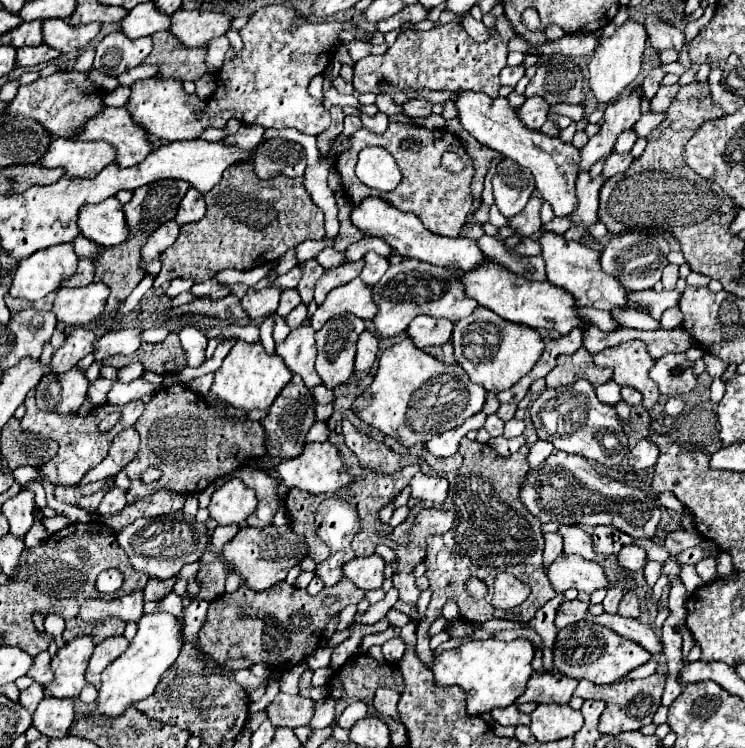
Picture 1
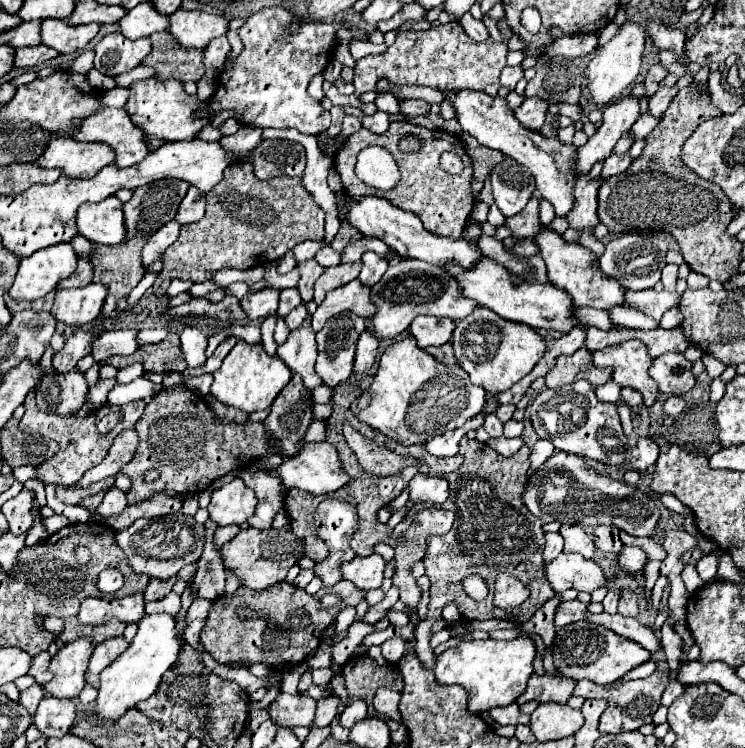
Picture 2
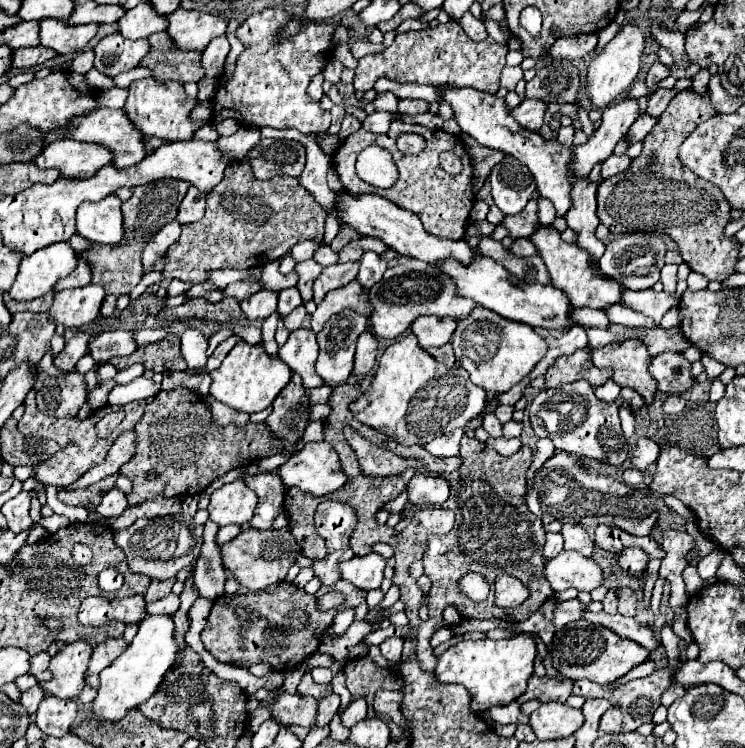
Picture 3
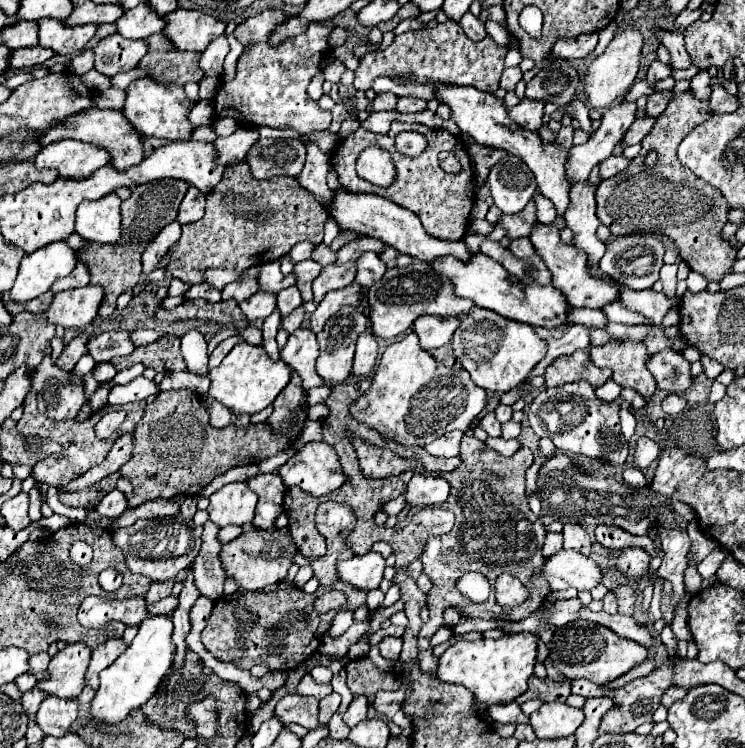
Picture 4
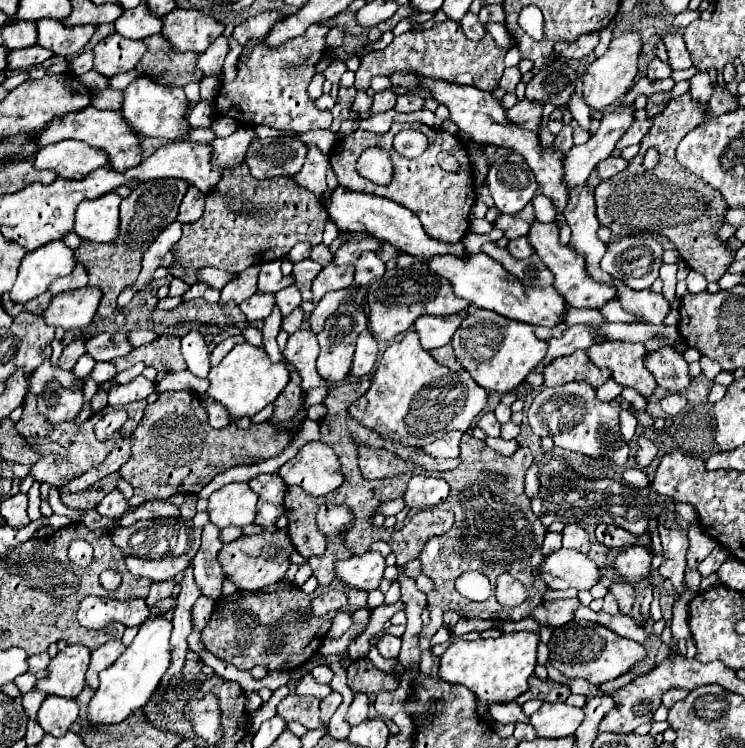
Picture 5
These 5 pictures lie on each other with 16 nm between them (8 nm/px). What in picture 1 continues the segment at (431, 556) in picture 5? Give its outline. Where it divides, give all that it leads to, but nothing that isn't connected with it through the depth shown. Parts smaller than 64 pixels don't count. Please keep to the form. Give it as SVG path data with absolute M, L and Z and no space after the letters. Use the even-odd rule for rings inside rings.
M464 436L460 440L458 452L464 456L464 462L456 472L450 472L446 476L450 482L450 494L440 506L444 510L452 510L456 514L456 520L450 532L428 540L428 554L424 558L432 600L428 604L426 620L422 620L416 628L416 636L418 636L416 656L426 664L426 668L432 668L434 664L434 652L430 646L426 646L430 642L428 630L434 624L434 620L440 616L442 606L448 600L456 600L460 614L470 622L484 622L492 618L528 622L538 608L542 608L550 598L556 596L552 584L544 574L544 564L542 564L542 548L544 548L544 532L540 528L542 522L536 520L536 516L532 516L520 502L520 480L524 480L526 472L530 470L528 446L522 446L516 454L504 458L488 444L480 444ZM498 572L508 572L516 576L520 582L530 586L532 592L526 600L526 606L514 610L498 610L492 606L492 590L482 600L474 600L464 590L466 578L478 576L482 580L494 582Z

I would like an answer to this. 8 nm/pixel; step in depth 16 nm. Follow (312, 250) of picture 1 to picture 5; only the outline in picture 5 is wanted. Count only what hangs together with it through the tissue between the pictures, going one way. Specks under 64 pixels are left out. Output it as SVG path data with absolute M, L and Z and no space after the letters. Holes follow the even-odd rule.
M302 242L302 244L296 244L296 246L290 250L290 254L286 256L286 260L292 262L292 264L296 264L296 262L308 258L308 254L310 254L310 244L304 244L304 242Z

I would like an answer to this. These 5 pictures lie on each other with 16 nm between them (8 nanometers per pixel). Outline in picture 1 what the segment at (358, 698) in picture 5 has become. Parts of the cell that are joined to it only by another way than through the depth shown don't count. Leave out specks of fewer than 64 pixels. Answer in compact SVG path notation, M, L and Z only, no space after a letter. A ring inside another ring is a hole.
M354 702L354 704L350 704L342 714L340 714L340 718L338 718L338 722L340 722L340 726L342 728L352 728L358 720L362 720L366 716L366 704L364 702Z

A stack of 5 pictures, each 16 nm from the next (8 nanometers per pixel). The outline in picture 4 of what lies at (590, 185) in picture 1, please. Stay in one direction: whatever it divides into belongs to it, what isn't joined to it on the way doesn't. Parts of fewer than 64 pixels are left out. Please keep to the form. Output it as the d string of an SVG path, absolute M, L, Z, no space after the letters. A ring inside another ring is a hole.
M588 182L578 184L570 190L570 204L564 212L566 224L572 228L572 246L578 248L588 256L588 270L596 280L614 282L608 274L604 274L598 266L600 258L606 252L604 242L598 240L596 230L600 226L596 218L596 200L594 200L594 188L588 186Z

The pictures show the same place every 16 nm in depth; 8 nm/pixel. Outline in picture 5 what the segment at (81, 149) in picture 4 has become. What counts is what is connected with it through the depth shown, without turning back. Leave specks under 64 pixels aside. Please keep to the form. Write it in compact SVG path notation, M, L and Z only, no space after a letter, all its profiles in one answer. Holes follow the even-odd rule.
M62 140L50 146L40 148L34 156L36 170L54 170L60 178L76 180L84 178L96 168L102 168L108 162L106 152L90 148L88 144L76 140Z

